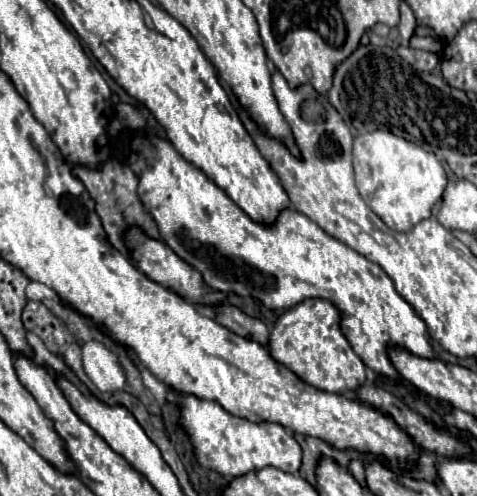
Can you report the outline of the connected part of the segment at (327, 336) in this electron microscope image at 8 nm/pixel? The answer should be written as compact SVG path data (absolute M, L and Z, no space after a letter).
M304 299L302 303L298 303L296 307L288 309L286 313L280 315L280 319L276 321L272 333L270 333L270 355L282 363L284 367L292 369L302 381L314 385L316 389L322 391L330 391L330 393L348 393L348 391L356 391L360 385L364 385L366 381L366 365L364 361L354 353L354 349L350 347L348 339L344 337L342 329L340 329L340 321L342 315L336 309L334 303L330 303L328 299Z

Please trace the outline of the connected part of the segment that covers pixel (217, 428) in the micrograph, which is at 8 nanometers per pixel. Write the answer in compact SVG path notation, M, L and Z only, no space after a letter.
M170 389L166 401L180 407L180 425L188 433L194 447L194 455L202 467L218 471L226 477L238 477L248 471L258 471L264 467L276 467L286 473L298 473L302 461L300 445L296 443L292 433L286 433L282 425L266 421L252 423L248 419L230 415L216 401L198 399L194 395L178 393L174 389Z

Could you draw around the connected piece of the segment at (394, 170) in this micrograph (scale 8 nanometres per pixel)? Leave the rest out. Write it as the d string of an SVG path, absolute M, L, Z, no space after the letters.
M370 131L354 139L354 171L356 187L366 205L394 231L406 233L418 221L428 219L432 207L442 197L446 173L434 153L396 137L390 131Z

